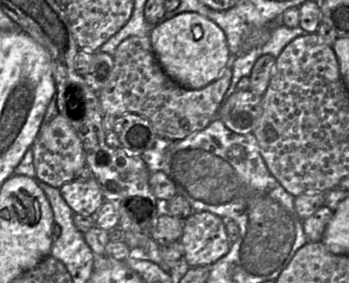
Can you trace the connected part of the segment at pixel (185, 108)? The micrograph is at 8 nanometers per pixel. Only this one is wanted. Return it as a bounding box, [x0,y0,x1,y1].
[97,35,232,141]

